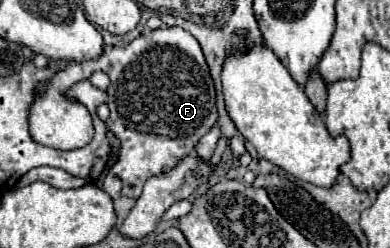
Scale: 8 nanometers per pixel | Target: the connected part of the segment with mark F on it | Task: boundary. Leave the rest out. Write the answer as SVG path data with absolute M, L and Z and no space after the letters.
M169 28L169 34L177 34L173 40L171 38L159 40L159 34L161 30L155 30L147 38L143 38L141 34L127 46L105 46L99 58L85 60L85 62L71 62L65 70L57 72L57 76L53 78L53 86L73 86L79 80L87 80L97 70L103 70L111 78L111 84L107 88L107 96L109 96L107 106L111 110L111 116L107 118L105 124L119 138L121 148L115 164L109 168L109 174L121 180L123 184L121 194L129 198L139 198L147 178L161 174L163 168L173 168L183 156L191 154L199 138L205 136L209 128L217 122L215 86L199 42L189 32L177 28Z

